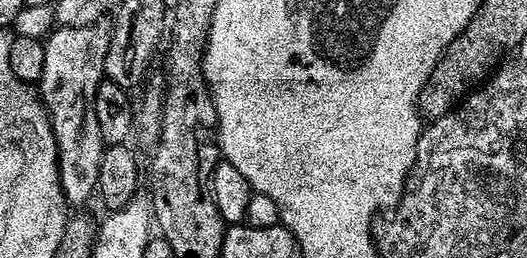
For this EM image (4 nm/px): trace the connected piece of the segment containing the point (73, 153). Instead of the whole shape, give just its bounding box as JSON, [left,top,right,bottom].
[39,22,110,206]

